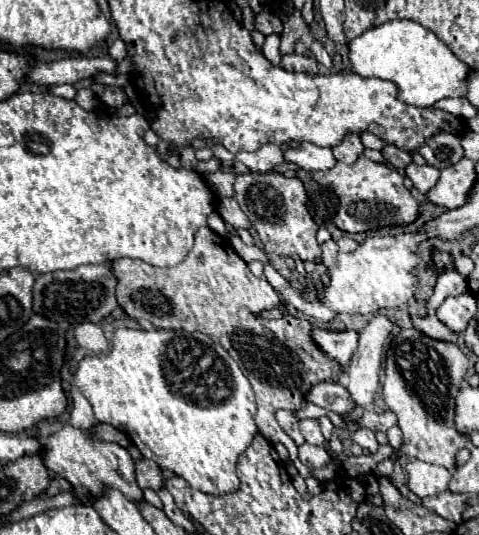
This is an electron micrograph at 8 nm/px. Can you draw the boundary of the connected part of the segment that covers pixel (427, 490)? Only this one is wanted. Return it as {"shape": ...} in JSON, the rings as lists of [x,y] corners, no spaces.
{"shape":[[[422,460],[408,462],[406,472],[408,472],[408,488],[418,498],[426,498],[426,496],[434,496],[434,494],[444,492],[448,488],[448,482],[452,476],[446,468],[436,466],[436,464],[428,464]]]}

